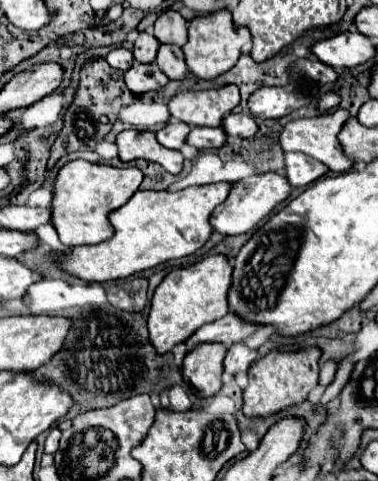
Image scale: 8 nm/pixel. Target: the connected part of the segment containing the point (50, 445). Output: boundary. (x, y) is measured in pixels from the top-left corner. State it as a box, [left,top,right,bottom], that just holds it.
[45,428,61,454]

